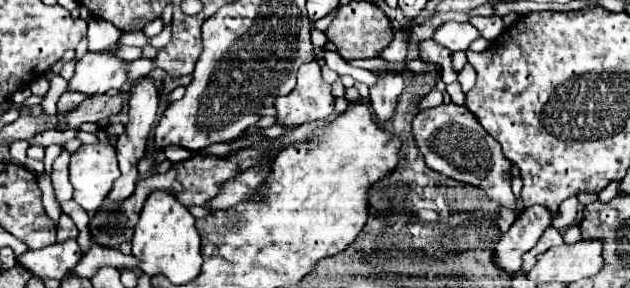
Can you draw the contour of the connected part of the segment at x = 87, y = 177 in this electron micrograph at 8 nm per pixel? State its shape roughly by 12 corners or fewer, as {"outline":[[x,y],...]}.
{"outline":[[108,133],[70,155],[74,201],[96,213],[120,177]]}

